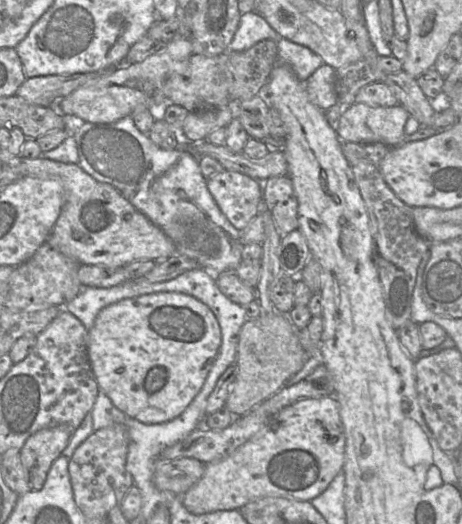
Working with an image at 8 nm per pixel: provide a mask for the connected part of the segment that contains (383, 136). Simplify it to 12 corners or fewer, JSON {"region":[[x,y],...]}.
{"region":[[354,102],[341,141],[396,146],[409,117],[400,103]]}

